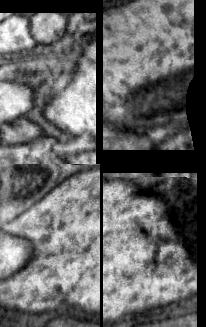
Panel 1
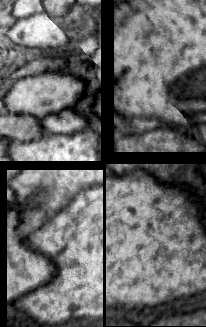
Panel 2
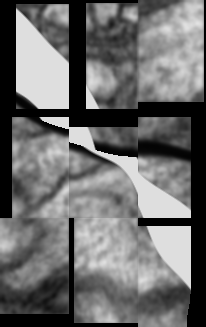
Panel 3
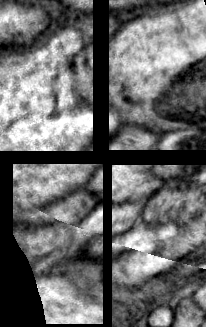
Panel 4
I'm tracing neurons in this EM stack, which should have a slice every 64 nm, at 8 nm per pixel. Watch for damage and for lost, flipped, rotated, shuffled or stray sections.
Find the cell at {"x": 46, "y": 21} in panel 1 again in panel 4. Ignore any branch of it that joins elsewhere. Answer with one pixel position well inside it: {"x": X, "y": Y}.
{"x": 187, "y": 317}

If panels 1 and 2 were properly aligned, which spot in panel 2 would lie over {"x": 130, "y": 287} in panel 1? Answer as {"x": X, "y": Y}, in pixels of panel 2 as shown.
{"x": 139, "y": 288}

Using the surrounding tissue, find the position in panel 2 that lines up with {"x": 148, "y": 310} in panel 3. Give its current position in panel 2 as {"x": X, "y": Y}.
{"x": 196, "y": 305}

